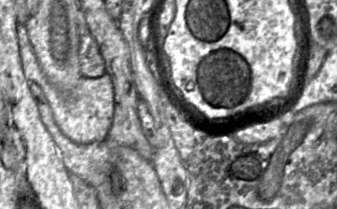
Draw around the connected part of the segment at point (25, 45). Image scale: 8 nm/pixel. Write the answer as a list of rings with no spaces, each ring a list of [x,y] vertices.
[[[17,23],[19,55],[25,78],[36,83],[46,96],[55,122],[61,132],[72,142],[88,144],[107,139],[114,114],[114,88],[108,73],[97,78],[82,77],[70,91],[62,91],[49,82],[44,75],[28,38],[25,25]]]

